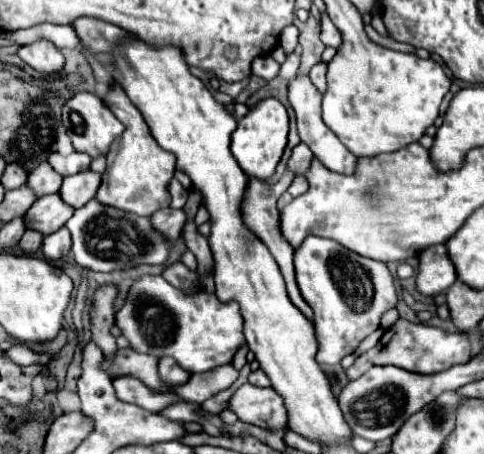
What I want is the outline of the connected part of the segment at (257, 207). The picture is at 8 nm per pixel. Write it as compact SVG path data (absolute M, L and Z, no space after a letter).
M287 170L283 174L283 178L277 182L277 184L267 184L267 182L261 182L261 180L255 180L255 178L249 178L249 184L247 184L247 192L245 192L245 200L243 200L243 220L245 224L257 234L261 236L261 240L267 244L269 252L273 254L275 262L279 264L281 268L281 274L285 278L285 284L287 284L287 292L289 292L289 298L291 302L301 310L301 314L307 318L307 320L313 320L313 310L309 308L309 304L303 300L299 288L297 288L297 282L295 282L295 268L293 268L293 248L291 244L285 240L283 232L281 232L281 224L279 224L279 210L277 210L277 198L289 188L289 184L293 182L295 178L295 172L293 170Z

